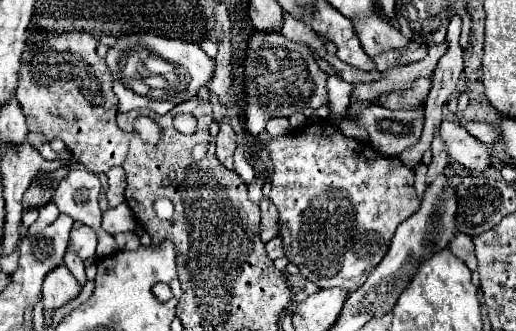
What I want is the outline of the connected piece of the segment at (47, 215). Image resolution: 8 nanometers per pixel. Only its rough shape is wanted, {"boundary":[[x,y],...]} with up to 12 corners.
{"boundary":[[54,203],[40,209],[38,221],[28,229],[30,235],[44,231],[60,215]]}

